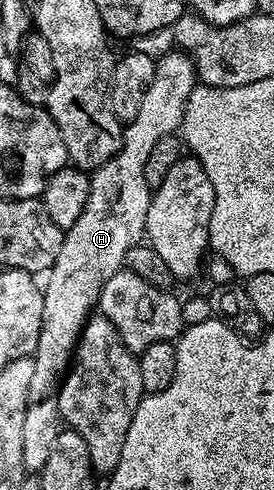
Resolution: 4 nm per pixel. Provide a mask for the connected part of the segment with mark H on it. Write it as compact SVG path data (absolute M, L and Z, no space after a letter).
M174 49L156 60L155 77L143 97L143 105L139 105L139 113L129 123L124 124L119 153L111 161L92 172L89 181L89 196L83 213L75 221L73 227L65 231L65 240L59 249L59 257L55 257L52 267L47 272L49 280L43 283L45 304L43 305L43 321L39 333L37 352L31 357L35 361L35 377L31 377L27 413L23 417L23 461L29 473L40 473L47 465L47 457L51 457L51 445L55 445L55 437L63 430L63 420L57 408L57 392L61 390L61 381L77 347L77 339L85 328L85 321L94 314L98 306L103 285L111 281L115 272L125 267L127 249L142 242L147 221L147 209L151 198L151 188L145 176L147 156L159 141L159 137L177 135L181 130L183 113L187 109L187 101L194 87L198 86L197 66L192 58L180 49Z

